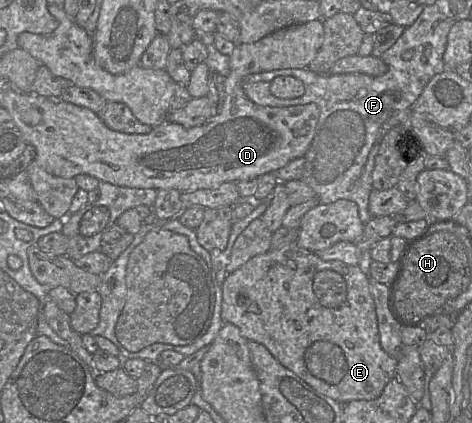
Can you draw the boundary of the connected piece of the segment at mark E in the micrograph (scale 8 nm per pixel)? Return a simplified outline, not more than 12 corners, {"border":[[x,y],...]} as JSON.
{"border":[[292,243],[227,275],[223,324],[343,405],[374,400],[365,264]]}

